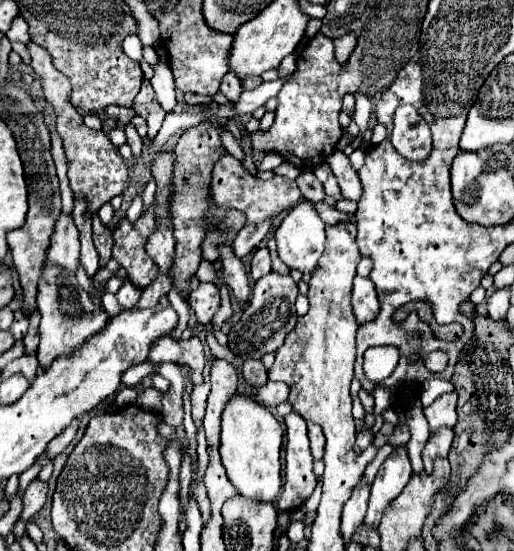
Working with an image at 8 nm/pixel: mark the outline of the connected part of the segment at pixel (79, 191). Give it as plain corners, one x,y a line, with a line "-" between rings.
33,41
27,43
27,49
31,55
33,71
43,79
45,99
55,107
55,113
57,113
57,133
63,141
63,149
67,155
67,163
69,163
67,175
69,175
73,195
75,195
75,199
77,197
85,199
87,215
93,217
115,195
123,195
123,191
129,185
129,167
125,165
123,157
119,155
115,145
109,141
105,131
93,131
83,123
83,115
69,101
69,91
71,91
69,79
53,67
51,55
47,55
47,51
43,51
43,47
39,47

